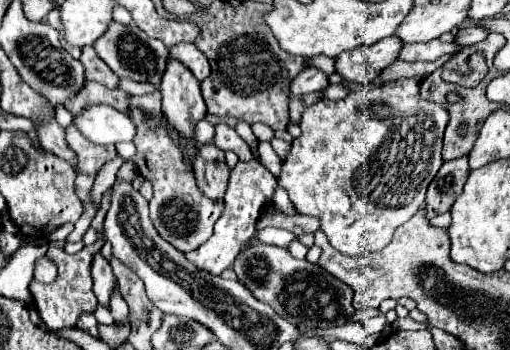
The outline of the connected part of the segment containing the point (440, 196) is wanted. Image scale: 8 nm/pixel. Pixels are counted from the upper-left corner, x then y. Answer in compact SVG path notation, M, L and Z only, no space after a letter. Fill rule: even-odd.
M457 157L451 161L445 161L431 181L427 189L427 217L433 219L445 211L451 209L455 199L461 195L463 185L467 183L469 177L469 157Z

